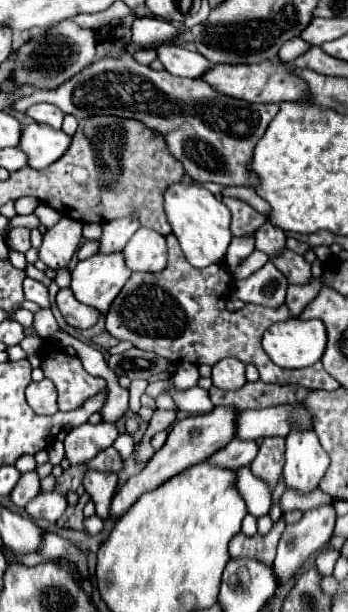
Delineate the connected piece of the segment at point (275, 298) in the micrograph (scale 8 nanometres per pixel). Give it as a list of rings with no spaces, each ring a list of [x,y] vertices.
[[[264,264],[246,280],[236,280],[232,286],[232,296],[246,304],[260,304],[266,308],[278,308],[286,298],[286,276],[272,264]]]

